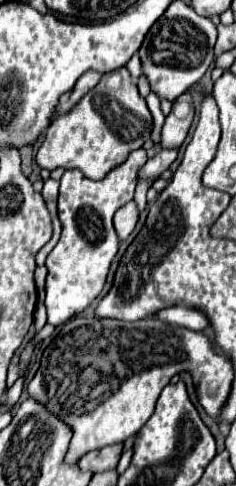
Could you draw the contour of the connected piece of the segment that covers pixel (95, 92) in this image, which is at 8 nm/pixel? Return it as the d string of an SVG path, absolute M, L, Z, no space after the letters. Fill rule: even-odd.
M121 67L109 75L103 75L101 81L75 107L51 121L35 161L47 171L57 167L79 169L85 177L99 181L107 177L111 169L125 163L131 151L149 141L151 127L153 119L147 103L141 99L129 71Z

